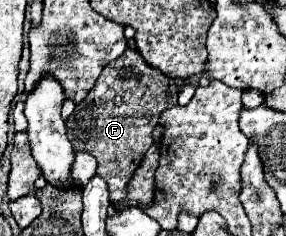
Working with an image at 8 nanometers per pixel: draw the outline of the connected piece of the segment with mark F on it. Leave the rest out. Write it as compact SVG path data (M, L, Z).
M126 49L122 57L114 59L102 69L94 89L76 105L74 113L66 119L66 133L74 151L86 151L98 161L98 171L110 189L110 199L120 201L126 197L126 183L142 161L144 153L154 145L154 129L158 115L178 103L176 79L158 73L148 65L136 49Z

